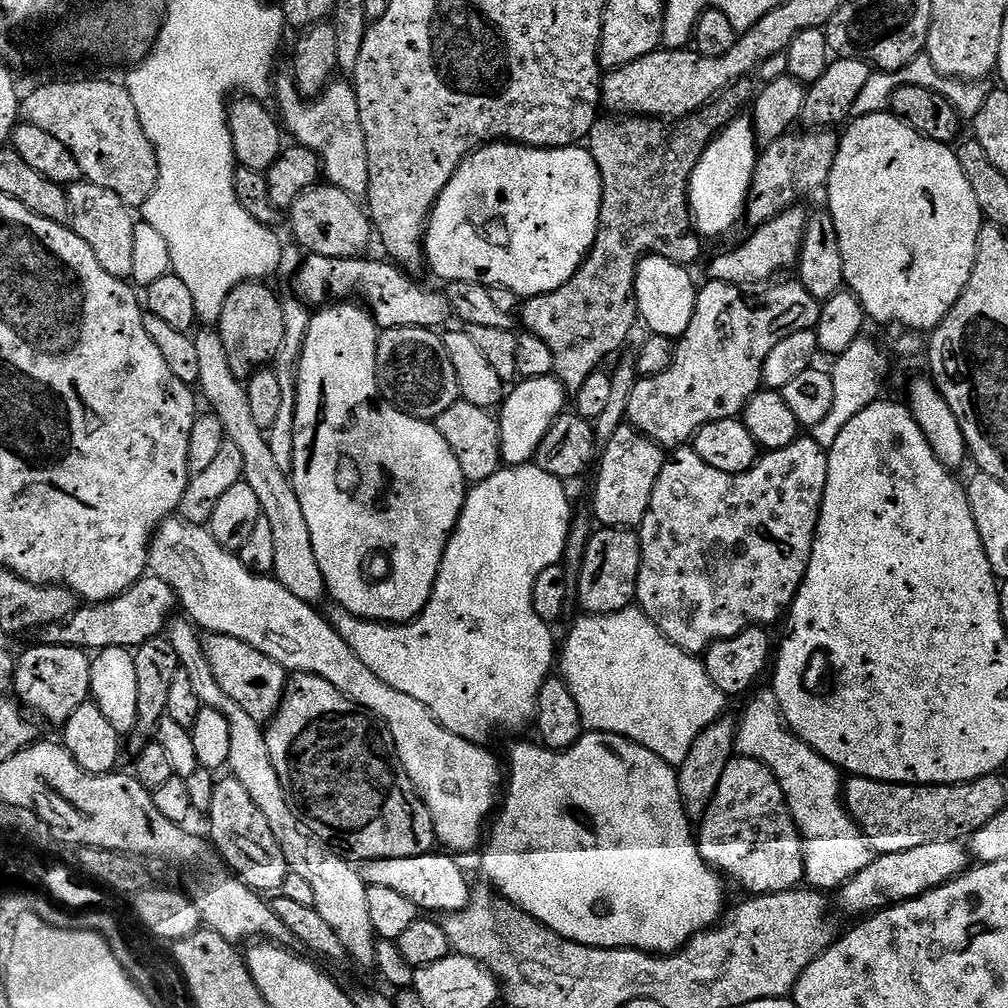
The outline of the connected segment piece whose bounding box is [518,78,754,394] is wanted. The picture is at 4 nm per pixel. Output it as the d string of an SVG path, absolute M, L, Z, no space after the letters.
M745 78L736 84L725 88L708 104L703 104L697 112L692 112L688 116L684 116L680 120L667 121L649 118L646 116L629 116L627 118L608 118L612 120L597 119L595 126L590 130L586 141L588 152L594 158L594 162L598 166L598 174L602 182L602 202L600 203L600 221L598 222L598 230L594 238L594 246L589 250L588 256L582 262L582 266L574 274L574 278L570 278L570 282L566 282L562 286L558 286L558 290L547 292L541 296L527 297L521 303L518 309L518 320L522 325L523 331L534 334L538 338L542 338L542 342L546 342L546 346L550 348L550 354L554 360L554 375L563 386L565 393L574 394L578 390L582 390L582 382L586 382L586 378L590 378L590 374L594 374L601 367L600 364L607 356L615 357L621 351L620 347L628 340L628 335L632 332L632 327L638 324L638 305L636 303L636 270L640 267L645 256L664 256L668 260L677 262L689 262L688 260L696 260L700 256L701 237L698 235L693 222L692 211L688 209L688 183L692 177L692 171L696 163L702 158L702 154L706 150L708 143L712 141L713 136L719 136L720 131L727 126L737 116L741 115L753 103L754 87L753 81Z

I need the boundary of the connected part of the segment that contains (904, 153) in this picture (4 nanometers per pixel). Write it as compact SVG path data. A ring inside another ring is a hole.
M891 111L855 117L844 130L826 185L826 211L838 226L847 291L862 302L869 321L901 324L901 329L917 334L931 333L950 314L966 290L966 282L970 282L982 227L978 198L974 198L962 166L958 166L955 151L949 145L927 140Z

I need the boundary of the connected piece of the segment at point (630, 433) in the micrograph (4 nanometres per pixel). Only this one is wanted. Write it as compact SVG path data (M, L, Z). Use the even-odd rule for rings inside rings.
M627 422L620 424L618 430L614 430L612 437L603 445L598 456L596 481L592 484L591 515L595 523L605 528L639 529L646 518L646 510L654 494L658 474L662 474L665 459L665 449L659 444L646 438L631 424Z

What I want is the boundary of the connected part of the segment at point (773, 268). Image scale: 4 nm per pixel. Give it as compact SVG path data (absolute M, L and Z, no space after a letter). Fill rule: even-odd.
M793 206L777 214L774 219L765 220L753 231L756 233L745 244L738 245L733 252L724 252L721 256L714 257L707 275L727 284L748 286L744 284L756 284L759 280L768 282L784 274L779 272L784 272L787 268L795 269L800 259L800 247L807 221L808 216L800 206Z

